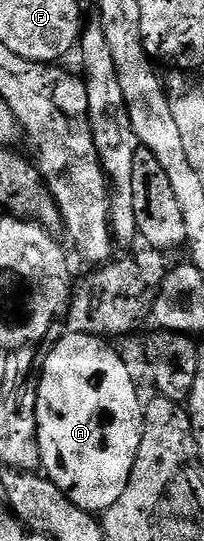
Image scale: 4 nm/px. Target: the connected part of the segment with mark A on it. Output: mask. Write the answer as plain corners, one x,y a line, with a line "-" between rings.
64,333
63,337
56,342
55,347
47,354
47,359
43,362
43,373
39,375
39,395
35,405
35,415
37,416
37,440
41,448
41,460
43,461
41,470
46,477
51,479
61,492
77,508
92,512
102,512
108,510
113,504
117,504
117,496
125,492
125,484
129,484
129,476
133,472
133,460
137,456
137,448
141,444
143,435
143,406
139,402
139,390
135,387
135,382
131,379
131,370
123,363
123,358
114,350
114,345
108,344
102,338
85,336
84,334

